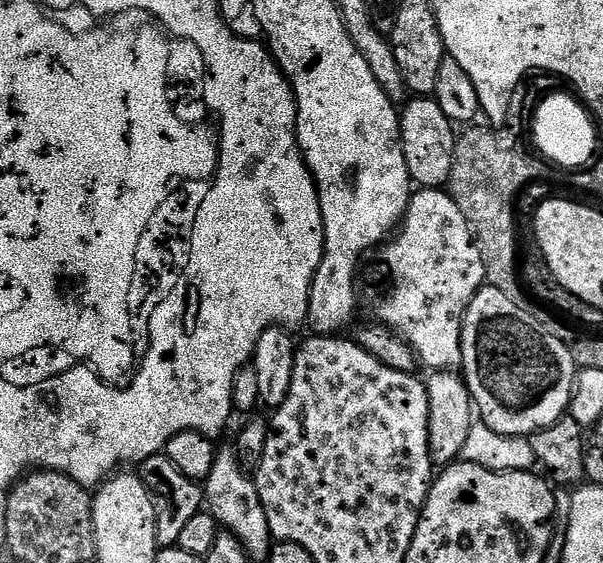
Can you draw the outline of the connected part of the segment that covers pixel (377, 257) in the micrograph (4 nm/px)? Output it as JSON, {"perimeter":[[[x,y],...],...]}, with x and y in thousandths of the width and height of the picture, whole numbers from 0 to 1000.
{"perimeter":[[[700,332],[682,348],[665,407],[667,416],[648,435],[629,433],[604,464],[604,478],[607,471],[607,485],[614,492],[637,497],[638,478],[647,478],[653,490],[647,499],[647,522],[620,542],[619,568],[648,588],[658,588],[690,629],[692,639],[708,648],[708,657],[758,657],[766,645],[766,561],[773,558],[779,533],[808,504],[799,448],[760,362],[748,353],[745,341],[726,332]]]}

